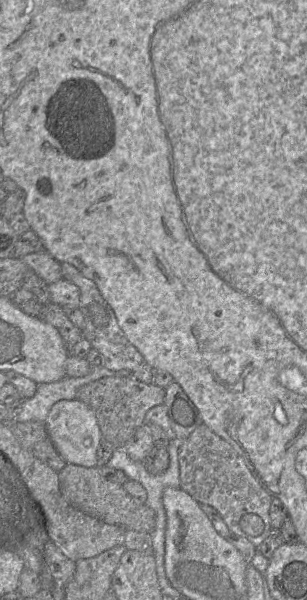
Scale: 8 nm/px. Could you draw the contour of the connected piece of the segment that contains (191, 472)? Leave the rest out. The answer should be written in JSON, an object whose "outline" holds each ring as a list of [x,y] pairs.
{"outline":[[[201,423],[181,443],[178,462],[180,488],[187,492],[199,504],[207,504],[215,508],[233,534],[246,538],[258,548],[271,532],[269,510],[273,497],[252,475],[244,459],[236,450],[205,424]]]}

